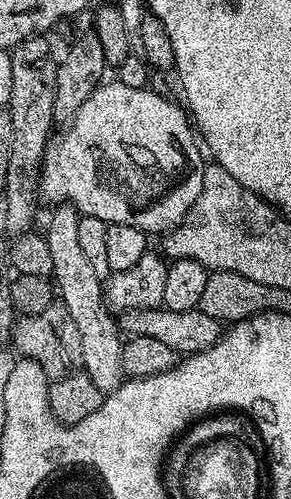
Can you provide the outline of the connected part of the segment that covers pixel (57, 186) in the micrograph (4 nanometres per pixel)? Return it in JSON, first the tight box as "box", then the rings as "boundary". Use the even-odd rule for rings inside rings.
{"box":[39,82,206,237],"boundary":[[[101,82],[90,93],[89,99],[63,128],[64,135],[56,135],[49,142],[39,168],[39,198],[51,205],[74,207],[81,215],[98,217],[103,223],[134,225],[134,229],[142,229],[150,237],[163,236],[184,223],[192,203],[199,197],[200,184],[195,178],[186,180],[180,187],[180,171],[202,172],[206,166],[205,156],[198,146],[190,117],[181,106],[148,87],[108,82]]]}

